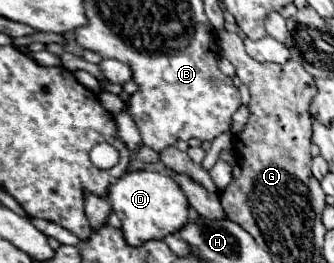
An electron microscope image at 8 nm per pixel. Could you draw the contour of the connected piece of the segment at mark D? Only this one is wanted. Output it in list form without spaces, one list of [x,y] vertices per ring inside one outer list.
[[[126,171],[110,185],[108,203],[122,221],[122,233],[128,245],[140,245],[144,239],[164,239],[188,223],[188,199],[184,199],[184,193],[170,175],[158,171]]]

